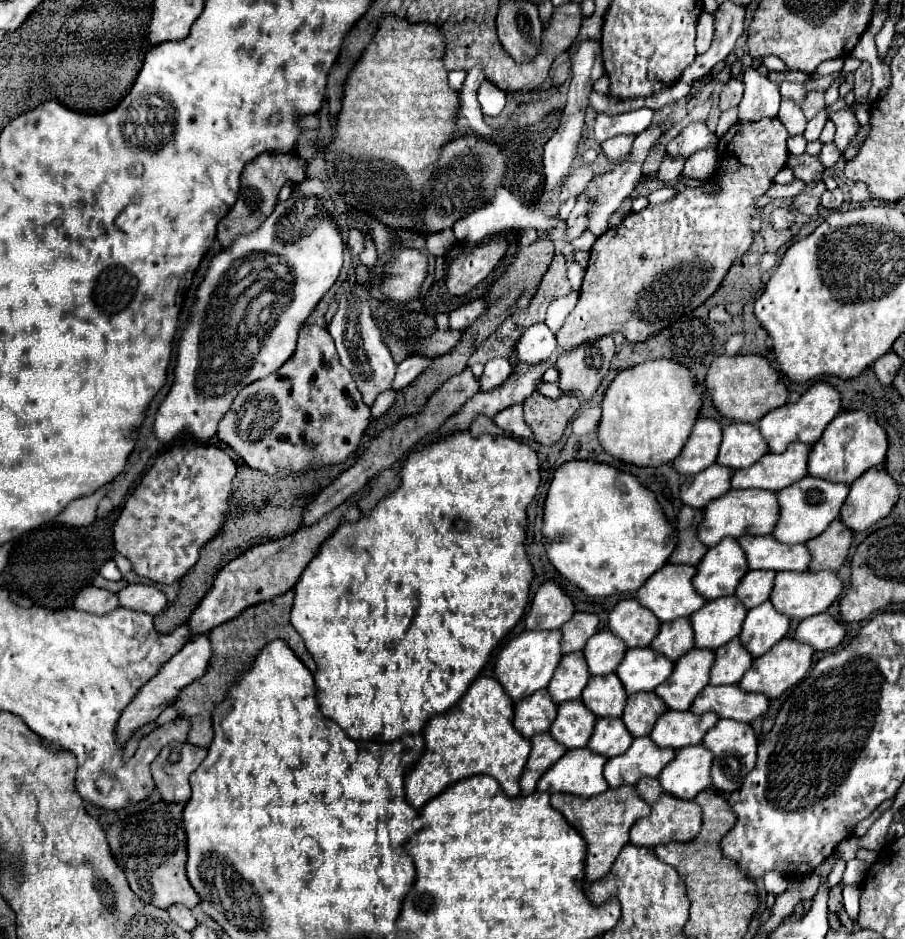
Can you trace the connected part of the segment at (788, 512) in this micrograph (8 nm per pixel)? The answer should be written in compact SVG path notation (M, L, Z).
M805 477L781 489L777 493L781 505L781 517L777 521L773 537L785 545L797 545L797 543L807 543L809 539L821 535L829 527L829 523L839 517L839 509L847 499L847 493L849 493L849 485L831 483L819 477Z

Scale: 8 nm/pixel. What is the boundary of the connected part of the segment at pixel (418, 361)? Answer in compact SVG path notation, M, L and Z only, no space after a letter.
M411 355L405 361L399 363L397 367L397 375L393 381L393 389L399 391L403 387L407 387L411 381L415 381L427 367L431 365L431 357L421 357L421 355Z

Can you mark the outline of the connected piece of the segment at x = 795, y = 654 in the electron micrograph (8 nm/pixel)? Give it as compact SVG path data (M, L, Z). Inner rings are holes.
M785 637L777 645L773 645L771 651L767 651L765 655L761 655L753 661L751 669L743 675L739 687L747 689L749 693L765 693L767 697L777 699L781 693L785 693L789 687L793 687L795 683L799 683L805 677L805 673L809 671L811 663L813 663L813 659L811 659L813 653L815 653L815 649L811 645L799 643L793 637Z

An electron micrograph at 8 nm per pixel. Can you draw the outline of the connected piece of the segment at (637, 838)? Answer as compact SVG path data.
M645 777L637 783L637 791L641 793L641 797L651 805L651 815L645 819L639 819L633 829L631 829L631 843L639 845L639 847L657 847L661 843L671 843L671 841L691 841L699 835L701 831L701 807L695 801L681 801L673 795L669 795L667 791L663 791L659 779L653 777Z

